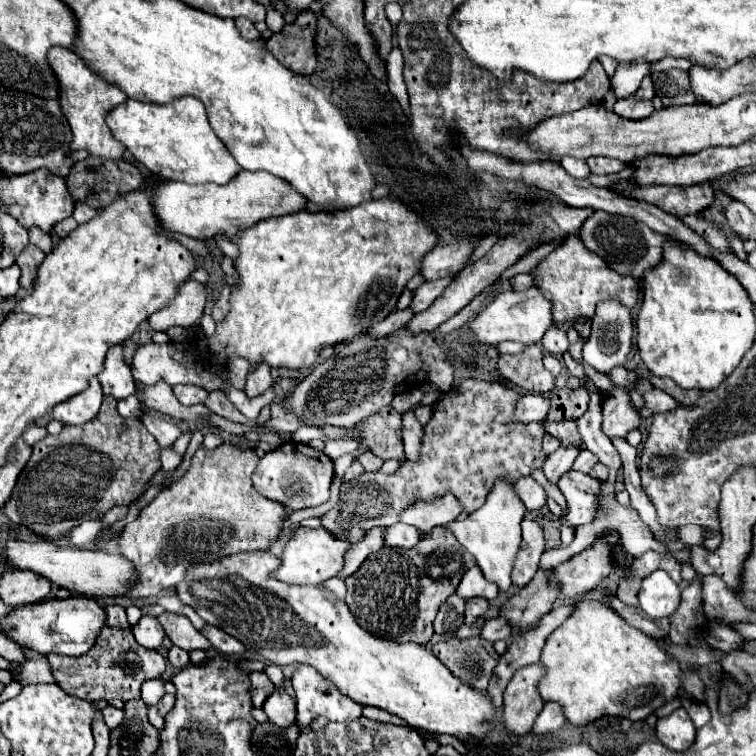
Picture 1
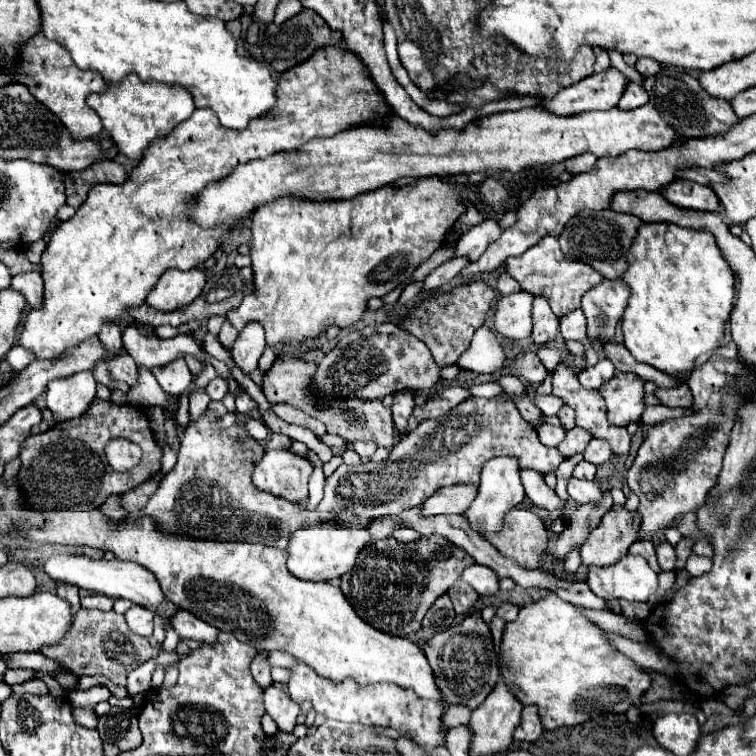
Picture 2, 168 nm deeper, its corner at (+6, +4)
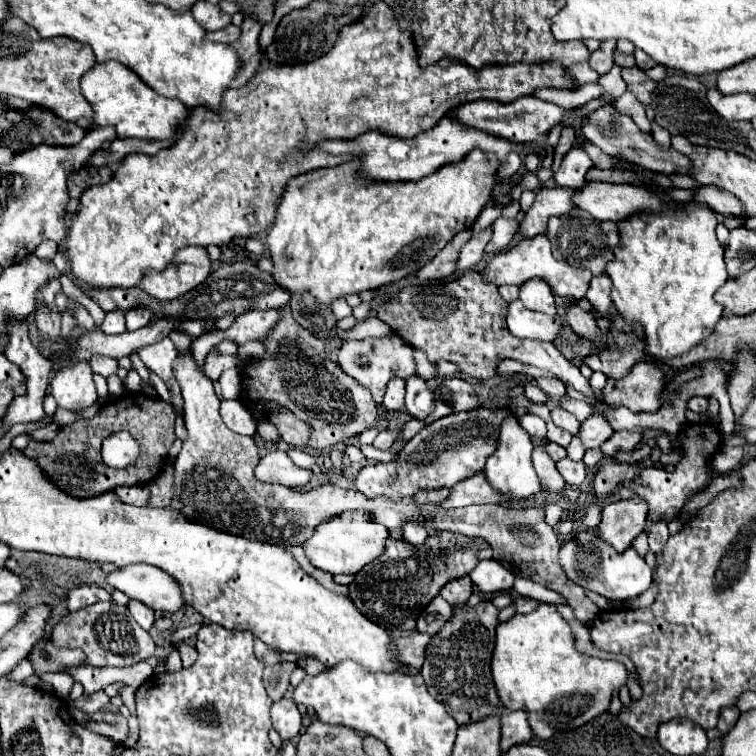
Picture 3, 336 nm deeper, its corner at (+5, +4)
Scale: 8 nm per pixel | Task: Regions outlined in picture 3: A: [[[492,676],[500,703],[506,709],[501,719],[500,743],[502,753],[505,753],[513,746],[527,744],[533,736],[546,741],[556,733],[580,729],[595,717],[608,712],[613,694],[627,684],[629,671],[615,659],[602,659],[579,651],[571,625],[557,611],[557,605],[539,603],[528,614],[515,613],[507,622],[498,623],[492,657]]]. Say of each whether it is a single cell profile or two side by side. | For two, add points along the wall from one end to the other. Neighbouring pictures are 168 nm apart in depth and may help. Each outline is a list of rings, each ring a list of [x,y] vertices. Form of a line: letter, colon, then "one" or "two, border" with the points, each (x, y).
A: two, border (506, 709), (522, 709), (527, 715), (530, 730), (534, 735)

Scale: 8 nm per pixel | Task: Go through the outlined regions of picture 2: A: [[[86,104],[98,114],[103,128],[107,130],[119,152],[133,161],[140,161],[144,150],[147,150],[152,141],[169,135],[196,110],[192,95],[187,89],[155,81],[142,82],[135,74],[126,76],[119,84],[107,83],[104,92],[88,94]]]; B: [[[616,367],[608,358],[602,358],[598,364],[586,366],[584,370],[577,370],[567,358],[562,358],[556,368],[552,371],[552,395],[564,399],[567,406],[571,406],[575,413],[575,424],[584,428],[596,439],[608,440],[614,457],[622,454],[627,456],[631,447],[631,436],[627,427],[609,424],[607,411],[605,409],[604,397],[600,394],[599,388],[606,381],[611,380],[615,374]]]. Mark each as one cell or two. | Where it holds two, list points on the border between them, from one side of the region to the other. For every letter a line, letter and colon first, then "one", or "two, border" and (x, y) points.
A: one
B: two, border (578, 371), (577, 378), (585, 388), (598, 389)

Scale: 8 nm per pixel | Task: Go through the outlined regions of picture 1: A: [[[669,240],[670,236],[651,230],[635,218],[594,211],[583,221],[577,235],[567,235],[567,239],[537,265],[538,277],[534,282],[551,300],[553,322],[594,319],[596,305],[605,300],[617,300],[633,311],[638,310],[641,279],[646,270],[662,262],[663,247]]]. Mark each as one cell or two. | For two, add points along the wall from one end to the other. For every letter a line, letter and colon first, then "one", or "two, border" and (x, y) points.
A: two, border (578, 235), (589, 249), (597, 253), (614, 270), (622, 275), (630, 274), (640, 281)

